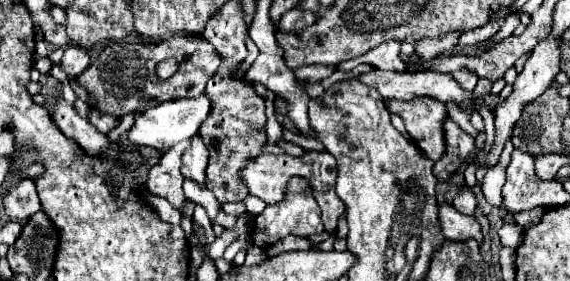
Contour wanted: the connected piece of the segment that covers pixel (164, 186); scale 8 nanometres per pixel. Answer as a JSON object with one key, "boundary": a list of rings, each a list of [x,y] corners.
{"boundary":[[[190,139],[176,143],[158,163],[158,167],[152,167],[148,175],[148,191],[152,195],[168,199],[172,205],[182,209],[186,197],[182,193],[182,173],[180,173],[180,157],[190,145]]]}

